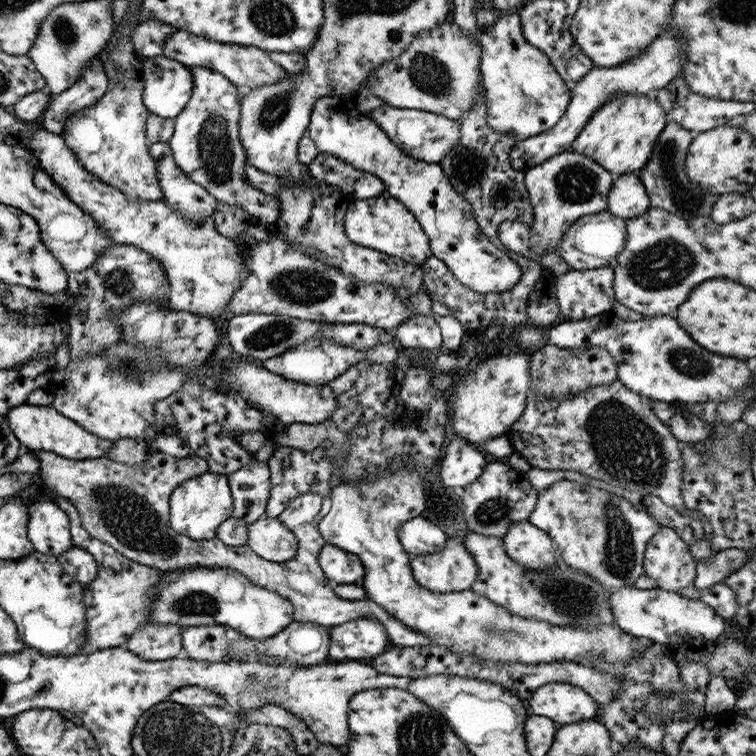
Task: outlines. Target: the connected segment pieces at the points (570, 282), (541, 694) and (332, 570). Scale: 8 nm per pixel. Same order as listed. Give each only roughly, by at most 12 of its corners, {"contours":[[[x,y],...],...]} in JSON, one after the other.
{"contours":[[[613,264],[561,274],[560,314],[610,311]],[[564,682],[537,687],[530,715],[557,726],[591,720],[599,705]],[[327,543],[317,562],[337,585],[354,583],[365,568],[355,554]]]}

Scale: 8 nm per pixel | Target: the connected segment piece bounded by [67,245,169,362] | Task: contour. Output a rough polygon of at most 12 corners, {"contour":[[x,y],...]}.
{"contour":[[114,246],[79,274],[69,294],[71,362],[119,341],[113,318],[128,303],[166,302],[161,263]]}

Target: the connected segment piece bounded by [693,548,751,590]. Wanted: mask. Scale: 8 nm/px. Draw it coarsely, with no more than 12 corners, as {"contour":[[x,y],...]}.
{"contour":[[715,551],[711,562],[697,560],[697,590],[721,583],[751,558],[749,551]]}

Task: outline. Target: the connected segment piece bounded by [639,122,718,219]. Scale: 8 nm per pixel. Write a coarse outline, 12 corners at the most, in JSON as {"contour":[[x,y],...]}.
{"contour":[[665,122],[639,179],[650,206],[708,217],[718,196],[690,182],[695,135]]}

